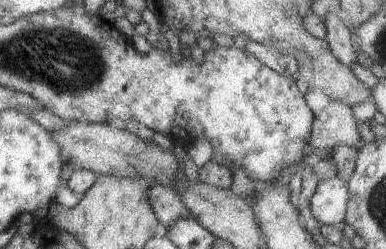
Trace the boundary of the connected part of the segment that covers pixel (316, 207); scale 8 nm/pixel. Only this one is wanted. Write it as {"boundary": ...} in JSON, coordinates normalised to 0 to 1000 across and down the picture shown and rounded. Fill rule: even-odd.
{"boundary":[[[878,703],[824,727],[806,791],[806,847],[832,904],[891,884],[902,811],[902,739]]]}

